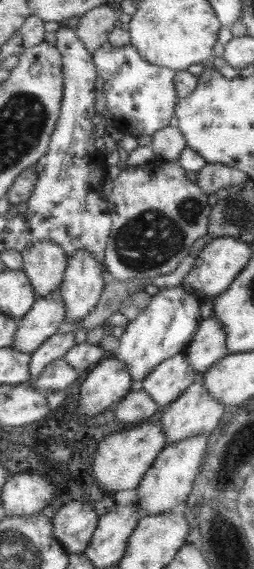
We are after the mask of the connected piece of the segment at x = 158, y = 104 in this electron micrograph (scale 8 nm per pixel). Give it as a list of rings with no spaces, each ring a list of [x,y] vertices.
[[[108,45],[92,53],[92,59],[98,76],[105,80],[103,92],[107,99],[106,106],[112,113],[110,122],[123,134],[131,136],[153,136],[155,132],[169,126],[173,118],[176,102],[179,99],[174,85],[176,71],[148,63],[133,45],[112,48]]]

